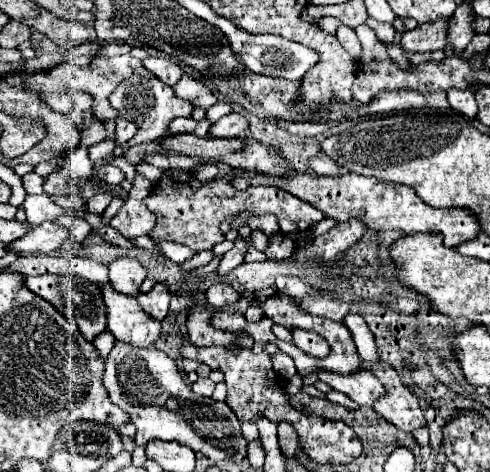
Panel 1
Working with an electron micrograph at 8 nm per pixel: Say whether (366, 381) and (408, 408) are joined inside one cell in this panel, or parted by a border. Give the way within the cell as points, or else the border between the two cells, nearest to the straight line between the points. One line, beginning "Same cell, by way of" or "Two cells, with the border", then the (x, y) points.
Two cells, with the border (360, 369), (375, 373), (376, 378), (385, 388), (385, 394), (380, 399), (377, 399), (372, 404), (372, 407)

